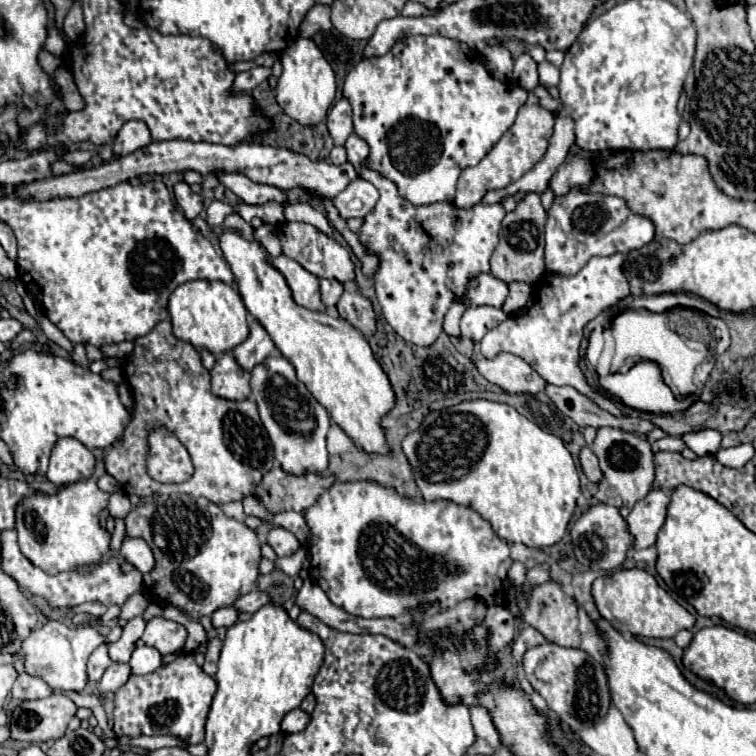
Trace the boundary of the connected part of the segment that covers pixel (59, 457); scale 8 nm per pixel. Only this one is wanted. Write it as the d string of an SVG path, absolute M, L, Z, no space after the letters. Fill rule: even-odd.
M61 438L53 452L47 478L57 484L75 484L91 478L95 472L95 456L75 438Z

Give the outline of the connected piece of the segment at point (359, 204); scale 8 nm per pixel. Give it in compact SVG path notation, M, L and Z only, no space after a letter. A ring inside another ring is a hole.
M355 178L341 194L333 198L333 204L339 210L339 216L347 220L347 218L365 218L369 212L375 210L377 200L379 190L371 182Z

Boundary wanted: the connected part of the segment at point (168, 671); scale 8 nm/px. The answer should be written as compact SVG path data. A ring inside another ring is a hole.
M179 654L157 672L145 676L133 674L127 684L115 692L113 732L115 736L173 734L189 744L199 744L203 742L203 724L207 722L207 708L211 708L211 696L215 696L215 692L215 680L197 666L195 658L191 654Z

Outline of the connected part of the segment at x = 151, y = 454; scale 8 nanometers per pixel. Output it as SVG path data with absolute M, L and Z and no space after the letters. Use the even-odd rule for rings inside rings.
M157 426L149 432L147 452L147 474L157 482L187 482L193 476L193 462L181 440L167 430Z

